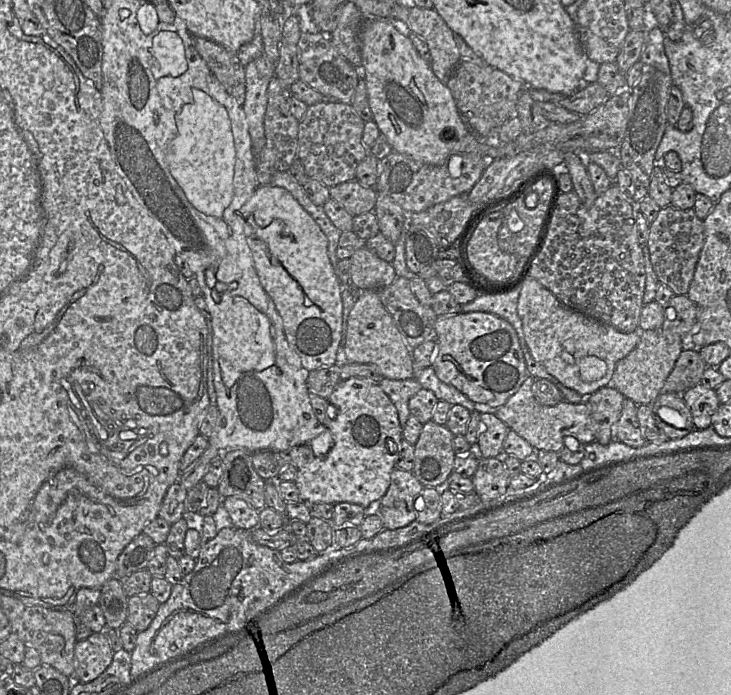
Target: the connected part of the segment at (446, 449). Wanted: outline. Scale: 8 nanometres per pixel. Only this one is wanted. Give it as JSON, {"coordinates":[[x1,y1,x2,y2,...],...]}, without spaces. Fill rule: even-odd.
{"coordinates":[[431,421,423,424,414,445,413,474,424,487,439,487,453,473,455,435,445,425]]}

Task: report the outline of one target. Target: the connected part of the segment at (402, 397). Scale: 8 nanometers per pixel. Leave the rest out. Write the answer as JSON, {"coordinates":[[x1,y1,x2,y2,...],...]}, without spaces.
{"coordinates":[[384,378,380,381,379,386,396,407,399,423,403,429,410,417,409,401,422,389,421,384,415,378,406,380,390,380]]}

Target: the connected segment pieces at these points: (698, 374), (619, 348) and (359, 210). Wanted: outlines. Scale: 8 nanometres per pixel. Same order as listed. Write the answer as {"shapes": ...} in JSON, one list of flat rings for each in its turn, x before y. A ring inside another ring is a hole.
{"shapes":[[[685,346,664,383,664,391,683,393,688,388,700,383,707,364,698,349]],[[530,276,520,288,517,313,533,359,560,383,584,398,610,385,617,362,639,343,641,329,628,334,621,333,607,324,566,307]],[[348,181,329,189,330,199,340,204,353,217,374,212,377,191,374,187,362,186,358,181]]]}

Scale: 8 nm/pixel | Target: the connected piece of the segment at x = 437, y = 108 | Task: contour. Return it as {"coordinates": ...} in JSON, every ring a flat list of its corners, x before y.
{"coordinates":[[366,19,361,32,361,56,373,120,393,151,431,166,444,164,448,157,458,152,477,153,491,159,507,158,501,147,504,144,498,142,496,137,482,139,470,130,450,89,434,74,430,62,419,55,409,35,404,35,389,19]]}

